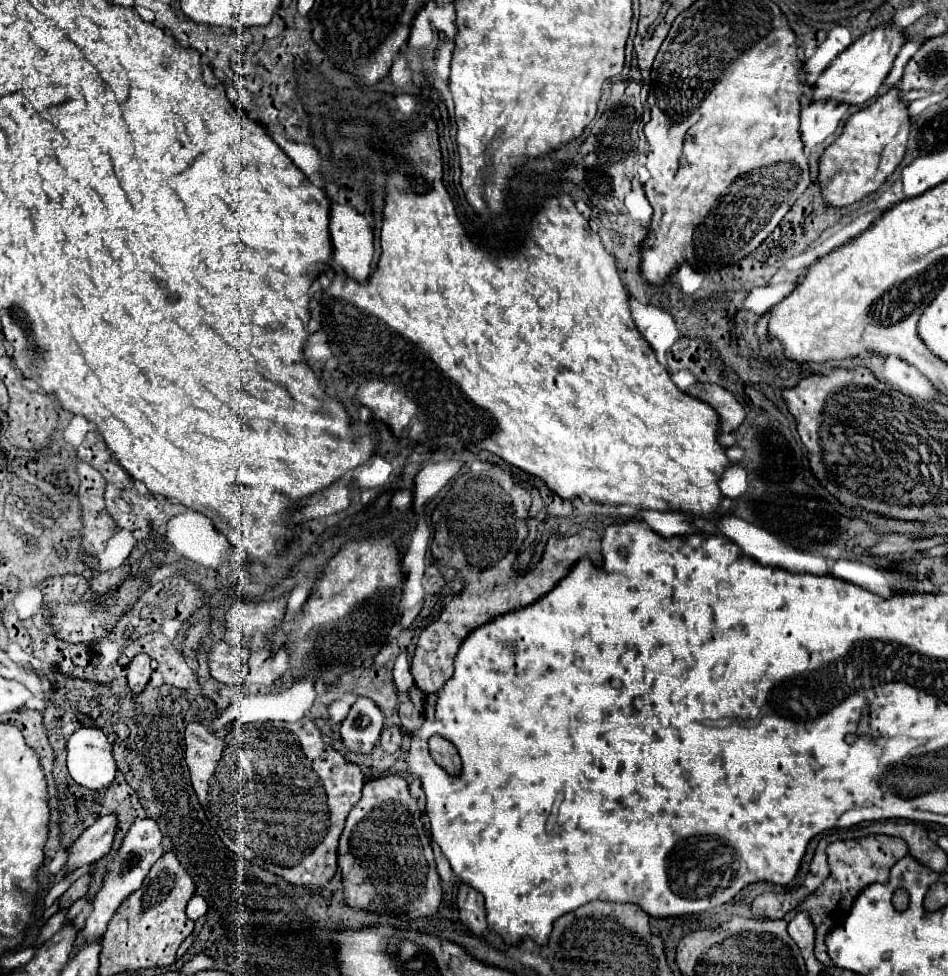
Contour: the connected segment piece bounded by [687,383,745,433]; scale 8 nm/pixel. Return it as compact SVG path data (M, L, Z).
M695 383L687 389L689 395L711 403L717 411L719 411L719 419L721 419L721 431L723 433L731 433L737 431L737 427L743 423L745 419L745 409L743 405L735 399L735 395L727 389L723 389L721 385L711 385L711 383Z

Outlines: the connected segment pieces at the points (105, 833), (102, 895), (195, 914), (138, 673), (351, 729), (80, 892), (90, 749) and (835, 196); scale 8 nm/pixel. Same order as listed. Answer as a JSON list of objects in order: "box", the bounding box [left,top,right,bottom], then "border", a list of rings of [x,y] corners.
[{"box":[61,813,117,875],"border":[[[107,813],[101,815],[91,827],[87,827],[81,837],[71,845],[71,857],[67,865],[61,869],[61,875],[67,871],[75,871],[83,865],[99,861],[103,855],[111,851],[113,839],[117,831],[117,815]]]},{"box":[83,819,163,947],"border":[[[139,819],[137,823],[133,823],[133,827],[125,835],[125,839],[123,839],[115,859],[109,863],[103,887],[99,889],[99,893],[93,899],[93,913],[91,913],[91,917],[87,919],[87,923],[83,927],[83,935],[85,935],[83,947],[87,943],[91,943],[91,941],[99,941],[105,935],[107,925],[109,925],[113,913],[115,913],[115,907],[119,907],[121,901],[127,895],[131,895],[133,891],[137,891],[137,887],[141,887],[145,875],[149,873],[149,869],[153,867],[153,863],[161,855],[163,855],[163,849],[161,849],[161,831],[159,831],[159,825],[153,819]]]},{"box":[187,895,207,919],"border":[[[193,895],[191,897],[191,901],[187,903],[187,915],[189,915],[189,919],[199,919],[201,915],[205,915],[205,911],[207,911],[207,903],[205,903],[205,899],[201,897],[201,895]]]},{"box":[127,653,153,693],"border":[[[139,653],[131,659],[131,663],[127,665],[127,685],[133,693],[141,693],[143,687],[147,685],[149,677],[151,677],[153,669],[151,669],[151,657],[145,653]]]},{"box":[341,697,383,753],"border":[[[359,697],[341,723],[341,737],[345,747],[355,753],[371,753],[381,731],[383,711],[369,697]]]},{"box":[61,873,91,909],"border":[[[91,873],[77,877],[77,879],[69,885],[69,889],[61,895],[61,909],[63,909],[63,907],[65,907],[65,909],[71,907],[79,897],[83,897],[83,895],[89,891],[89,883],[91,883]]]},{"box":[67,727,117,789],"border":[[[81,727],[67,741],[69,775],[87,789],[103,789],[113,783],[117,767],[113,747],[98,728]]]},{"box":[819,87,911,207],"border":[[[891,87],[885,95],[877,97],[869,107],[853,113],[839,139],[829,145],[819,163],[819,181],[823,199],[835,207],[851,205],[865,195],[877,191],[885,179],[899,167],[907,151],[911,131],[911,117],[907,103],[901,101],[899,87]]]}]

